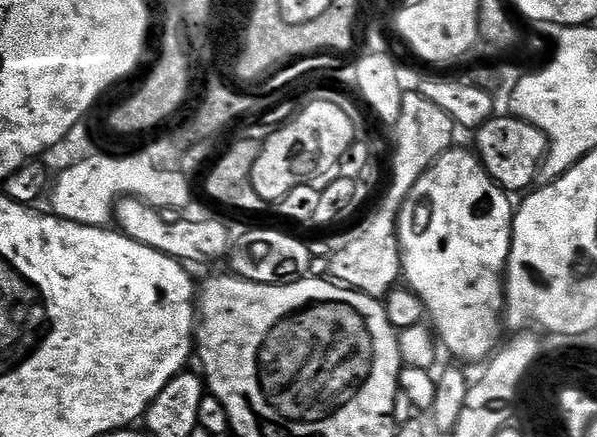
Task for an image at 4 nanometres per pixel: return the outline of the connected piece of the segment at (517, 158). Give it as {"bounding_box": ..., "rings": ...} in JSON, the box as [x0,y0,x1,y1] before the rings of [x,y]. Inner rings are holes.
{"bounding_box":[475,115,547,195],"rings":[[[495,115],[475,130],[475,152],[493,182],[510,195],[528,190],[538,180],[547,142],[539,127],[512,115]],[[529,185],[529,186],[528,186]],[[521,189],[521,190],[520,190]]]}

